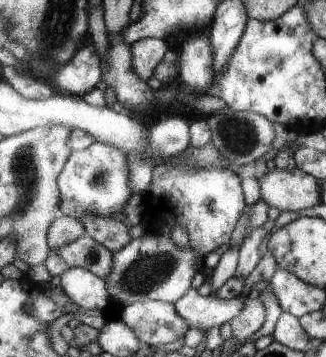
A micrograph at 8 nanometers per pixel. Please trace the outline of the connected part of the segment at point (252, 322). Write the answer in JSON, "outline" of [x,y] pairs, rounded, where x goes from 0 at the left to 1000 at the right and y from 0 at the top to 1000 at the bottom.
{"outline":[[[770,824],[755,832],[742,877],[709,896],[715,938],[724,950],[755,950],[767,938],[779,938],[816,905],[816,896],[816,857],[791,838],[788,826]]]}

